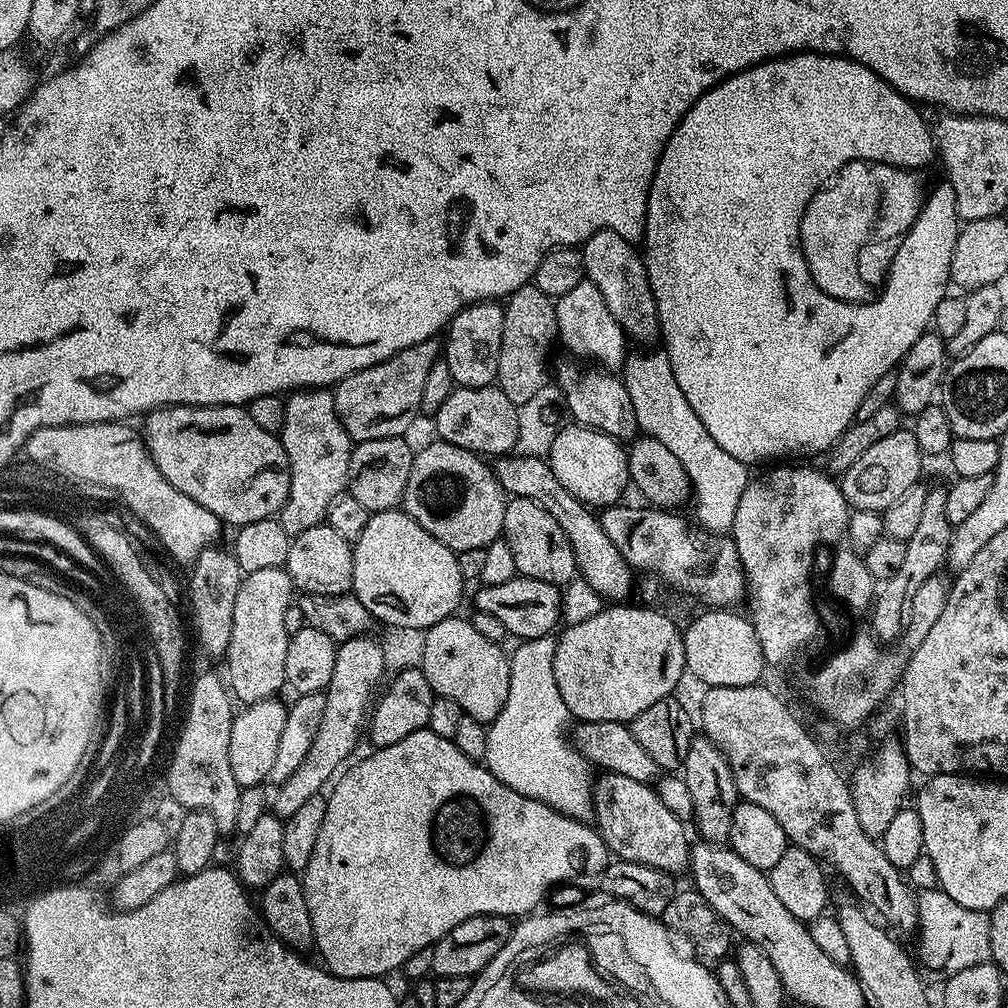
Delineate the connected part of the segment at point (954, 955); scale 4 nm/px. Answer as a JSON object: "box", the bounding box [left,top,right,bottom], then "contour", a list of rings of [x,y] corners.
{"box":[916,887,990,977],"contour":[[[939,887],[921,891],[916,898],[916,909],[920,915],[918,933],[920,932],[919,963],[932,972],[944,972],[945,977],[966,970],[966,966],[978,966],[989,963],[990,950],[989,913],[970,910],[958,906],[950,894],[940,891]]]}

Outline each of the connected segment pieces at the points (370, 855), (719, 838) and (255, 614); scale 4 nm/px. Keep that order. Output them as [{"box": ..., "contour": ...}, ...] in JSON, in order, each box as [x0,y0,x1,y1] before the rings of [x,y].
[{"box":[302,728,610,977],"contour":[[[419,728],[414,734],[402,738],[402,742],[394,742],[385,748],[376,748],[365,760],[354,764],[331,785],[332,793],[330,793],[331,788],[327,793],[326,818],[322,818],[322,830],[318,830],[318,842],[314,846],[314,854],[310,854],[310,862],[302,873],[306,910],[310,914],[312,923],[314,948],[315,951],[320,951],[319,959],[323,967],[335,976],[387,977],[387,972],[392,972],[395,968],[403,969],[406,961],[413,958],[418,950],[434,946],[443,936],[450,934],[450,930],[454,930],[458,922],[466,922],[466,918],[475,916],[527,917],[533,910],[539,909],[536,907],[539,906],[540,899],[555,884],[560,884],[563,880],[584,880],[587,876],[599,877],[610,863],[608,847],[591,823],[564,816],[558,810],[543,804],[541,800],[526,798],[518,794],[518,790],[510,790],[510,786],[494,778],[494,774],[483,763],[466,758],[466,754],[458,750],[454,740],[438,738],[438,734],[434,734],[428,728]]]},{"box":[682,734,741,846],"contour":[[[703,734],[693,735],[690,750],[686,750],[682,775],[686,787],[690,789],[690,802],[692,803],[692,820],[700,831],[699,839],[709,844],[721,846],[728,844],[730,822],[736,809],[741,803],[740,791],[736,788],[734,774],[718,746]]]},{"box":[226,568,294,705],"contour":[[[284,568],[254,570],[240,581],[238,598],[234,598],[234,626],[226,653],[226,684],[241,705],[273,699],[286,684],[286,650],[290,639],[288,607],[293,607],[294,585]]]}]

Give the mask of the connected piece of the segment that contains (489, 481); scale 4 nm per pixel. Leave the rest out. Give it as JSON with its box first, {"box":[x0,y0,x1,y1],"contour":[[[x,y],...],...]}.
{"box":[403,442,508,553],"contour":[[[435,442],[417,451],[412,458],[410,482],[406,482],[403,511],[422,530],[434,534],[438,542],[458,553],[462,550],[487,548],[501,539],[508,500],[495,471],[488,468],[475,452],[453,444]]]}

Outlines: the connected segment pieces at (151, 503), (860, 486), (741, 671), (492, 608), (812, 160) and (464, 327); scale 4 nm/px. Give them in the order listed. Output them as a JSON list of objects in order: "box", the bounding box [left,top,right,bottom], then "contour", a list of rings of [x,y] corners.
[{"box":[22,422,222,566],"contour":[[[124,422],[114,424],[63,424],[62,426],[46,426],[38,429],[24,444],[22,452],[33,464],[49,467],[52,473],[67,478],[80,478],[86,482],[94,482],[99,486],[109,487],[115,495],[160,539],[160,544],[177,560],[185,566],[191,565],[202,554],[202,550],[213,547],[220,536],[222,522],[206,506],[198,506],[194,498],[186,498],[182,490],[174,490],[166,478],[154,466],[150,454],[146,450],[143,439]]]},{"box":[842,430,922,512],"contour":[[[901,430],[890,434],[890,438],[882,438],[882,442],[874,442],[854,466],[850,466],[842,476],[844,496],[853,509],[865,508],[880,512],[889,508],[902,494],[906,494],[915,486],[920,477],[922,457],[918,450],[918,442],[910,430]]]},{"box":[684,610,766,688],"contour":[[[704,610],[689,622],[684,634],[684,666],[689,677],[701,680],[708,688],[718,686],[750,686],[761,683],[760,675],[766,671],[762,646],[758,642],[758,634],[754,630],[751,619],[747,615],[739,616],[736,610]]]},{"box":[475,575,562,641],"contour":[[[516,575],[510,582],[502,582],[499,586],[489,584],[477,587],[475,611],[485,612],[497,617],[509,637],[517,636],[517,641],[533,640],[549,635],[552,627],[562,616],[562,588],[559,584],[542,582],[538,578]]]},{"box":[642,52,962,466],"contour":[[[793,52],[776,57],[775,60],[763,60],[732,76],[727,76],[719,84],[703,92],[690,106],[690,110],[678,122],[674,134],[666,142],[656,163],[656,173],[648,191],[648,209],[646,226],[642,241],[644,265],[648,271],[650,290],[660,319],[662,350],[670,358],[674,378],[682,390],[686,402],[698,414],[702,426],[726,454],[738,458],[743,464],[755,466],[763,460],[776,462],[779,456],[808,456],[811,452],[827,453],[856,420],[858,406],[866,398],[866,390],[882,378],[882,374],[893,371],[900,359],[918,342],[923,332],[929,331],[932,319],[944,300],[944,291],[950,288],[950,258],[954,258],[954,242],[962,227],[960,215],[956,213],[954,190],[946,182],[940,182],[936,189],[927,193],[922,209],[924,232],[913,230],[900,239],[900,246],[892,255],[892,265],[879,289],[878,295],[859,304],[850,304],[846,300],[830,298],[814,282],[806,266],[806,258],[800,245],[800,223],[802,214],[812,195],[824,187],[841,168],[851,160],[877,160],[879,164],[892,164],[895,168],[923,169],[923,164],[934,156],[934,141],[929,121],[919,112],[917,105],[904,96],[894,86],[882,80],[874,70],[847,56],[826,56],[819,52]]]},{"box":[442,300,504,388],"contour":[[[481,300],[456,313],[442,336],[442,358],[461,388],[487,388],[498,374],[498,354],[502,350],[504,304]]]}]

